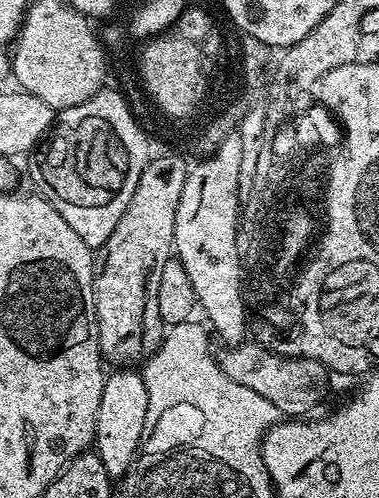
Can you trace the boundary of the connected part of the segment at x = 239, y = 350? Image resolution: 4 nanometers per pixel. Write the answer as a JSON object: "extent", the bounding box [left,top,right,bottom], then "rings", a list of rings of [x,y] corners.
{"extent":[219,339,330,419],"rings":[[[246,339],[239,345],[225,347],[222,350],[222,353],[219,353],[221,370],[235,383],[239,383],[243,387],[251,387],[251,391],[256,391],[257,394],[263,395],[263,399],[268,399],[271,403],[275,403],[275,407],[279,407],[279,411],[286,418],[301,419],[306,415],[312,414],[309,412],[329,393],[330,370],[326,369],[323,363],[319,363],[315,359],[310,357],[282,357],[282,354],[253,339]]]}

